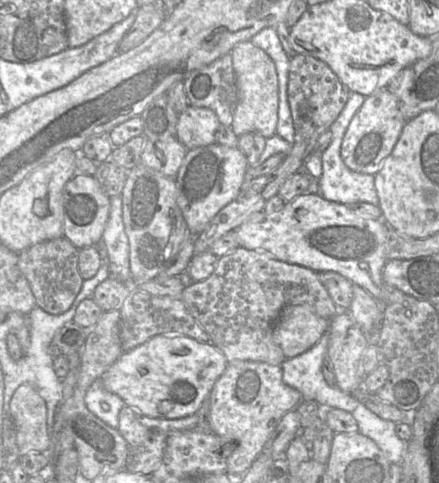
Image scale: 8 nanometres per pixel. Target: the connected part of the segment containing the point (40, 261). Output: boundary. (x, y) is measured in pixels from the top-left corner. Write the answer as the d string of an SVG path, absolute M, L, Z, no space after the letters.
M63 236L18 253L18 266L30 284L36 304L45 312L53 315L66 312L80 292L84 280L78 268L79 250Z

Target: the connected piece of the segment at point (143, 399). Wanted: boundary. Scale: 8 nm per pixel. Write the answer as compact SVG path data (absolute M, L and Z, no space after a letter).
M160 334L134 349L123 352L117 361L102 375L104 388L118 395L125 405L150 418L180 419L195 415L210 395L214 384L224 373L228 361L211 342L200 342L183 334Z

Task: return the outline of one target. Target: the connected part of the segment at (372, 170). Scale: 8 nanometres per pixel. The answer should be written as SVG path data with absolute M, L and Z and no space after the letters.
M387 87L365 97L342 141L343 162L352 171L375 175L396 146L405 124L406 120L400 110L399 101Z

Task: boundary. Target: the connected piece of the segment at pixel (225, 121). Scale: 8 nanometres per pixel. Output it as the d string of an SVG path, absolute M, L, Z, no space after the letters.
M230 53L193 70L183 81L189 105L213 110L222 125L231 127L238 89Z

